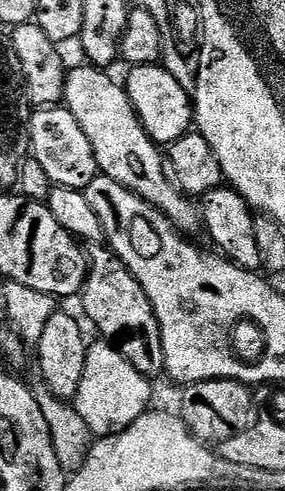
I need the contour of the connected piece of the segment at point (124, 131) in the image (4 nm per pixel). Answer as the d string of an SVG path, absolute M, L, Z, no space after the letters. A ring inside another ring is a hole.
M84 65L72 68L66 74L65 79L65 97L63 100L65 107L77 119L77 123L81 125L85 135L87 135L87 139L93 147L98 170L111 177L117 184L121 184L129 191L144 197L149 204L164 212L178 231L187 237L193 237L193 234L198 230L201 231L203 227L200 208L197 205L195 207L190 198L184 197L184 194L171 181L169 183L165 177L165 171L167 175L167 163L160 146L147 134L126 88L108 75L109 73L106 70L92 65Z

